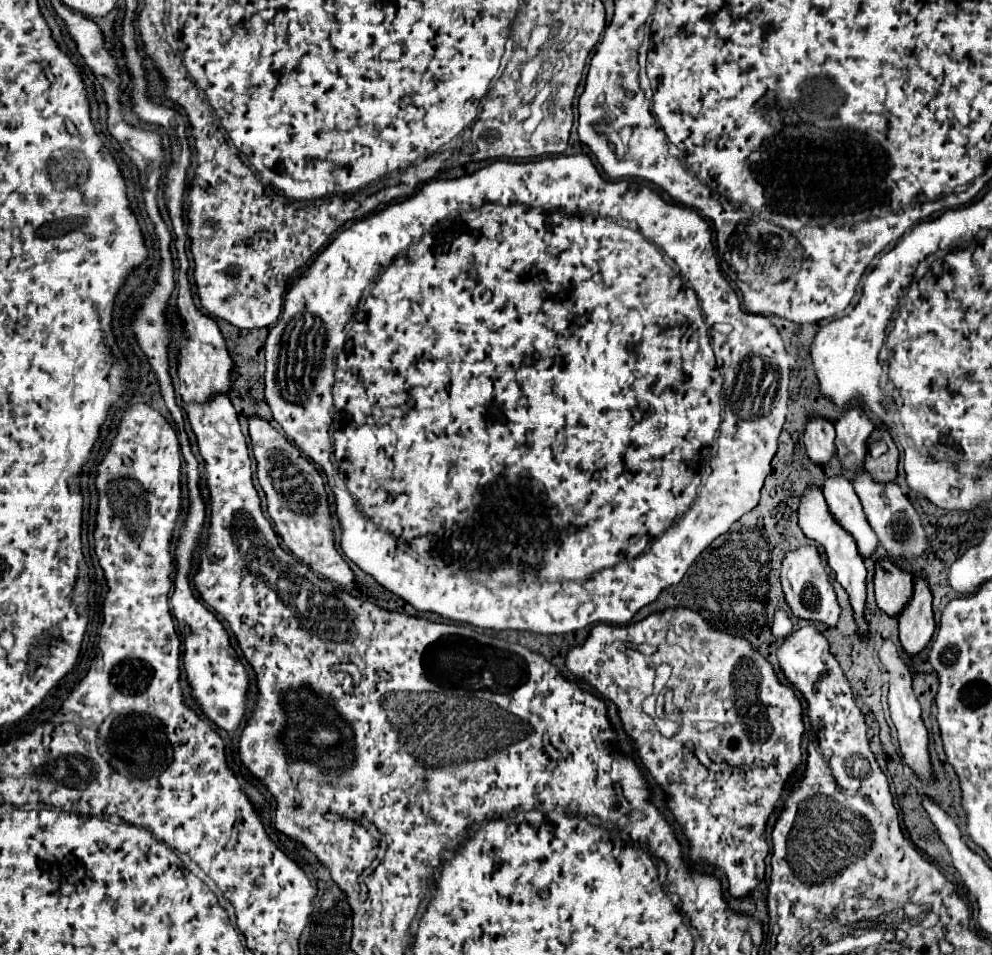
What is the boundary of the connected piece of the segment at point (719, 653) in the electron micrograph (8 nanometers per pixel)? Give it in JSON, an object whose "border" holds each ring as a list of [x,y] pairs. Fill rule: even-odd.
{"border":[[[685,606],[667,608],[663,612],[649,614],[645,620],[635,622],[635,624],[627,624],[627,626],[607,626],[607,624],[595,626],[581,646],[575,646],[575,648],[571,648],[567,652],[565,668],[577,680],[581,680],[585,684],[591,684],[591,688],[595,688],[601,698],[605,698],[605,700],[609,700],[609,702],[613,702],[617,706],[621,724],[623,724],[623,728],[625,728],[633,748],[639,752],[641,764],[647,768],[647,772],[653,776],[653,780],[665,792],[665,808],[667,808],[667,812],[673,814],[675,822],[683,828],[683,834],[685,834],[685,838],[689,842],[689,858],[693,862],[705,862],[705,864],[709,864],[713,868],[721,868],[725,872],[725,876],[727,876],[729,894],[733,898],[749,896],[753,892],[753,888],[757,888],[763,882],[763,876],[765,876],[765,856],[769,854],[769,842],[767,842],[767,836],[765,835],[767,820],[775,812],[777,802],[781,800],[781,794],[785,790],[785,784],[795,774],[795,770],[801,766],[801,758],[803,758],[801,742],[803,742],[803,734],[805,734],[805,724],[803,724],[801,700],[795,696],[795,690],[791,686],[783,686],[779,682],[779,678],[777,678],[777,674],[773,670],[773,664],[765,656],[761,656],[761,652],[757,652],[747,638],[717,630],[699,612],[695,612],[691,608],[685,608]],[[663,662],[667,662],[671,666],[671,678],[665,684],[665,690],[671,690],[671,712],[665,712],[667,710],[667,698],[665,698],[665,694],[659,694],[655,712],[651,716],[651,714],[647,714],[643,710],[643,700],[653,694],[653,682],[655,682],[655,676],[657,676],[657,666],[663,664]],[[657,720],[671,720],[671,722],[675,722],[679,726],[675,736],[671,736],[671,738],[663,736],[659,732]]]}

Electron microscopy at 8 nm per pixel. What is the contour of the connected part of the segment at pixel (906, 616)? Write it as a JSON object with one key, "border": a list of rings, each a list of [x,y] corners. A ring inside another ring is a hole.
{"border":[[[915,580],[913,600],[899,614],[899,640],[903,652],[913,660],[929,644],[935,632],[935,620],[931,610],[931,592],[923,580]]]}

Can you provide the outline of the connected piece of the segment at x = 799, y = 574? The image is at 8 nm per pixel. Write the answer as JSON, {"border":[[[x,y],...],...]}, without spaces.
{"border":[[[799,546],[795,550],[789,550],[781,560],[781,586],[785,592],[785,600],[791,608],[791,612],[799,618],[813,620],[813,622],[825,622],[829,626],[837,624],[839,618],[839,604],[835,590],[827,578],[827,572],[821,564],[819,552],[815,546]]]}

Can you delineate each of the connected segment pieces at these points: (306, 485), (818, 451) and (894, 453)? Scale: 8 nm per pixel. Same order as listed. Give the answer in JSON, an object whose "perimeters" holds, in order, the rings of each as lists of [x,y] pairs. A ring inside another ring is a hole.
{"perimeters":[[[[249,420],[249,436],[253,454],[257,460],[257,478],[267,496],[267,512],[273,520],[275,532],[295,558],[307,564],[313,572],[323,574],[327,580],[341,584],[343,588],[355,588],[357,580],[349,564],[341,558],[335,546],[333,518],[329,512],[325,484],[317,468],[301,456],[283,434],[279,434],[267,420]]],[[[813,416],[805,428],[807,456],[817,464],[825,466],[835,456],[835,428],[825,418]]],[[[877,432],[879,436],[879,440],[883,440],[887,446],[889,446],[889,450],[883,454],[883,456],[879,456],[879,458],[871,458],[871,456],[867,456],[865,458],[865,470],[871,474],[871,478],[875,480],[875,482],[879,482],[879,484],[887,484],[887,482],[893,482],[895,478],[897,478],[897,460],[899,460],[899,450],[897,450],[897,446],[893,444],[893,440],[891,440],[891,436],[887,434],[887,432]]]]}

